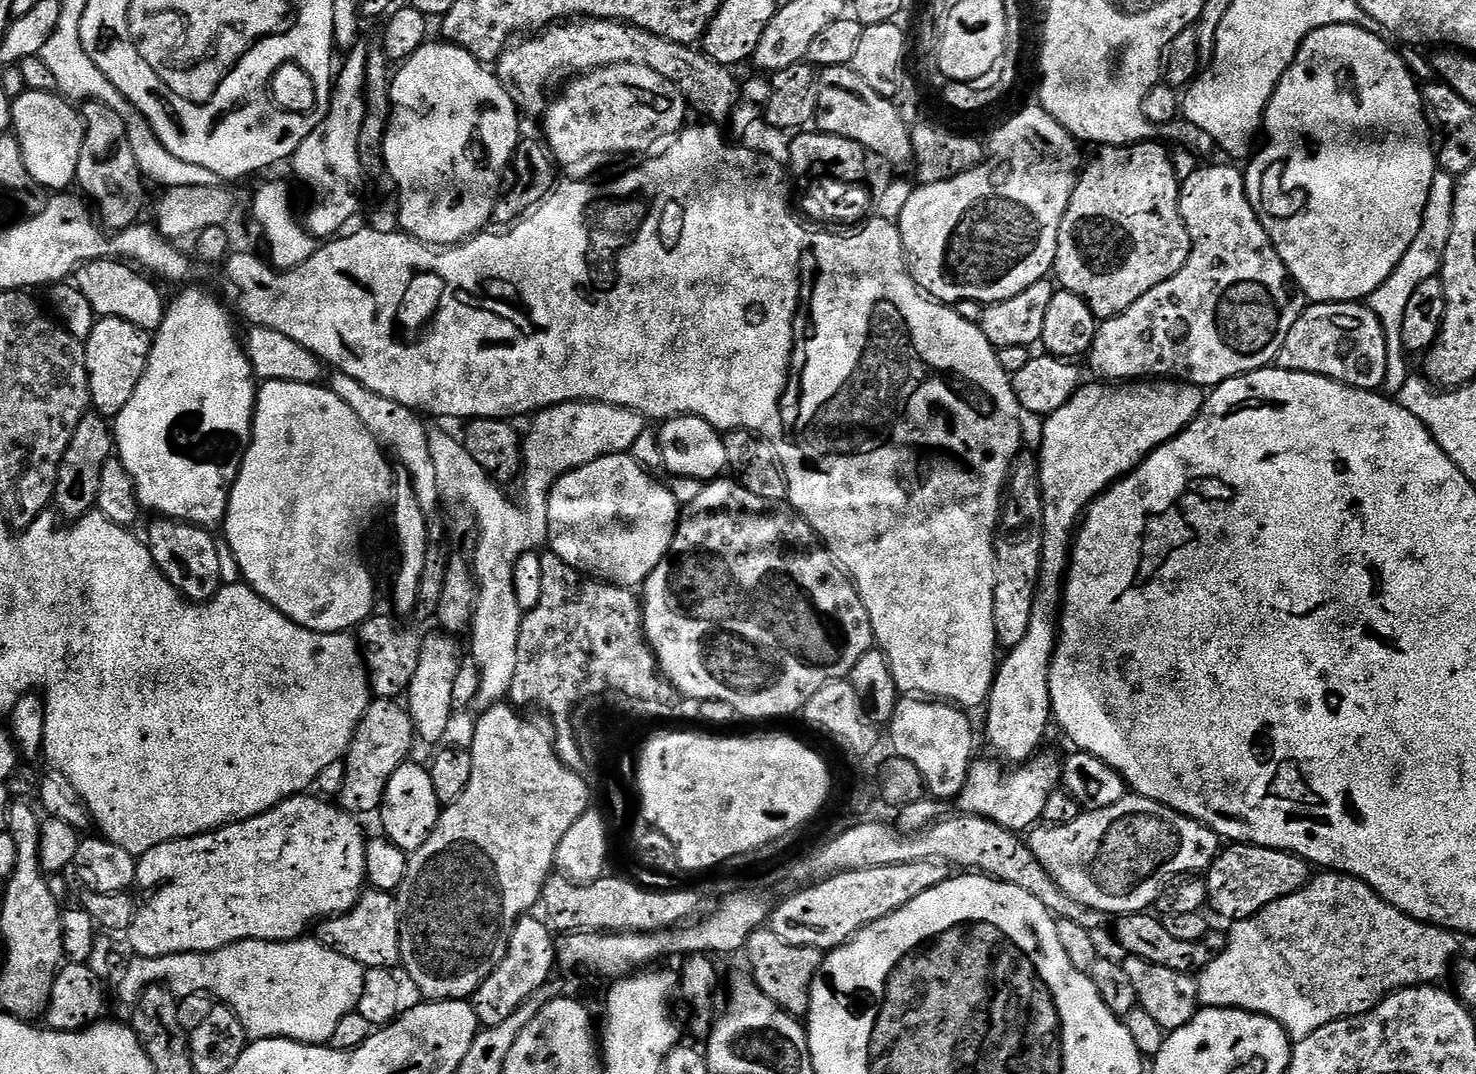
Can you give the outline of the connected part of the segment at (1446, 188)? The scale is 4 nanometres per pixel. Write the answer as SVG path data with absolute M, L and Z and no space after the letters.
M1443 170L1437 171L1434 182L1430 182L1430 198L1426 202L1426 210L1422 214L1422 226L1418 226L1418 234L1414 238L1410 250L1406 250L1402 262L1398 262L1398 266L1392 271L1390 278L1386 278L1386 282L1382 282L1382 286L1378 286L1378 290L1374 290L1371 296L1367 297L1368 307L1382 322L1382 328L1386 334L1389 373L1404 374L1409 371L1408 359L1410 356L1404 347L1402 321L1406 318L1406 305L1410 302L1413 294L1418 291L1418 286L1422 286L1422 282L1426 282L1430 278L1441 275L1446 259L1446 245L1450 243L1450 230L1454 226L1456 181L1457 177L1450 173Z

